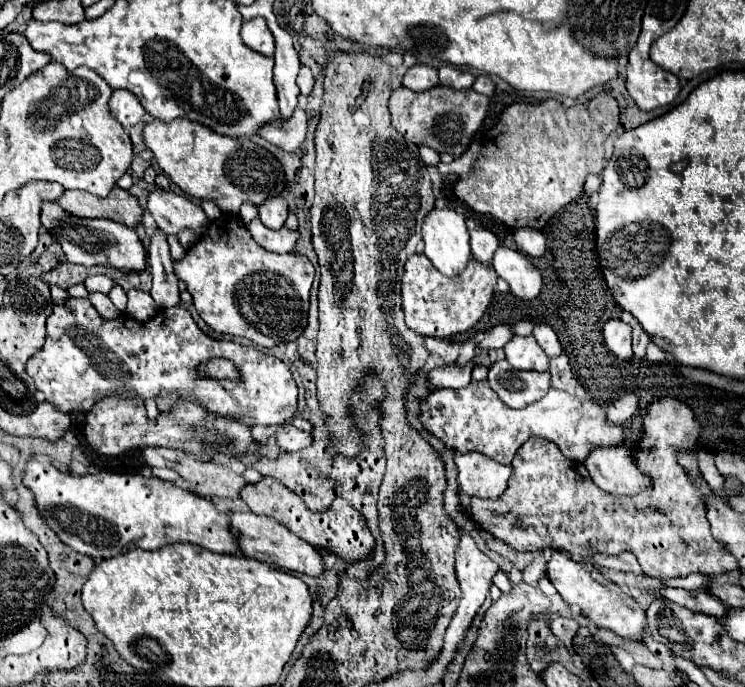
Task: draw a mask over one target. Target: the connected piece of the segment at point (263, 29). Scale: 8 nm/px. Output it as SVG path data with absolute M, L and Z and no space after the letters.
M251 19L251 21L245 21L243 27L241 27L241 41L261 53L261 55L267 55L271 57L273 55L273 49L275 49L275 43L273 43L273 35L265 23L265 19Z

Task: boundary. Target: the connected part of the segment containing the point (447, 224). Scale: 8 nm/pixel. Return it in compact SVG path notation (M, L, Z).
M433 209L423 223L425 255L445 277L455 277L465 271L471 249L465 217L455 209Z

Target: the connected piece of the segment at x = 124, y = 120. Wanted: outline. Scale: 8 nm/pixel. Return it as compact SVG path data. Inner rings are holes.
M115 91L109 99L109 109L111 109L111 115L125 129L137 125L145 117L145 111L143 111L139 99L135 99L135 95L131 95L129 91Z

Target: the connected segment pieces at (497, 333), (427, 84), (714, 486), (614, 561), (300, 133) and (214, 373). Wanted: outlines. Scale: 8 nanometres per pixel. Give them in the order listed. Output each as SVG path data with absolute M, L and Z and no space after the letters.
M497 325L497 327L493 327L493 329L485 331L485 333L481 333L481 337L479 337L479 347L481 347L483 351L501 349L511 337L513 337L513 335L511 335L509 327L505 327L505 325Z
M413 65L403 77L403 85L411 91L427 91L439 85L439 77L437 71L429 65Z
M701 449L698 456L698 465L704 479L713 492L719 492L725 488L724 478L715 466L714 457L715 453L713 451Z
M621 553L621 555L595 555L593 559L599 567L611 567L611 569L619 569L619 571L629 571L629 573L637 573L637 575L645 575L645 571L641 571L641 565L637 563L637 559L633 555Z
M299 107L293 111L289 119L275 119L259 129L259 135L263 139L285 151L297 151L305 139L305 133L307 133L307 115Z
M209 359L207 363L199 365L197 375L199 377L211 377L211 379L231 379L231 381L241 379L241 373L231 359Z

